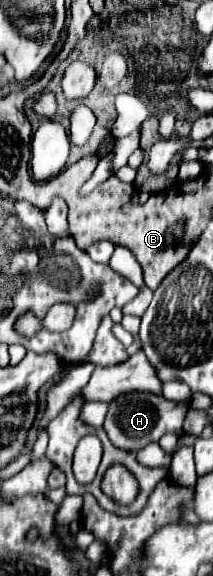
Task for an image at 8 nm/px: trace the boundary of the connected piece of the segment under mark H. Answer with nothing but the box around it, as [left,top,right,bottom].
[104,392,186,452]

